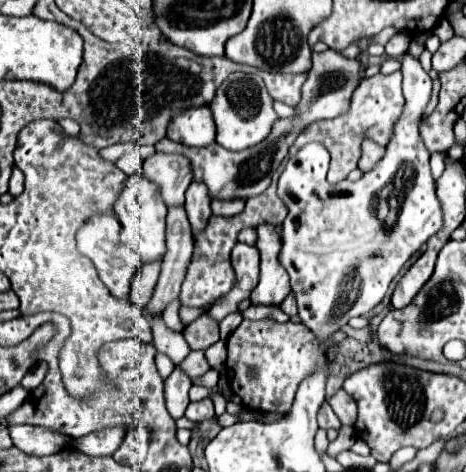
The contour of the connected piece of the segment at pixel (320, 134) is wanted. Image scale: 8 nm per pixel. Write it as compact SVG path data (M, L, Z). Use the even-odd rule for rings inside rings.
M400 70L392 72L388 76L376 74L372 78L364 78L352 94L348 112L344 112L332 120L318 120L318 122L312 122L310 126L306 126L300 132L300 136L296 138L296 142L292 144L290 152L294 154L298 150L298 140L316 140L316 142L324 144L332 156L328 182L336 184L336 182L344 180L350 170L356 168L358 158L360 158L360 144L364 138L372 138L382 146L388 144L388 140L392 136L394 120L398 120L398 112L402 112L402 104L404 104L404 96L402 96L402 88L400 88Z

